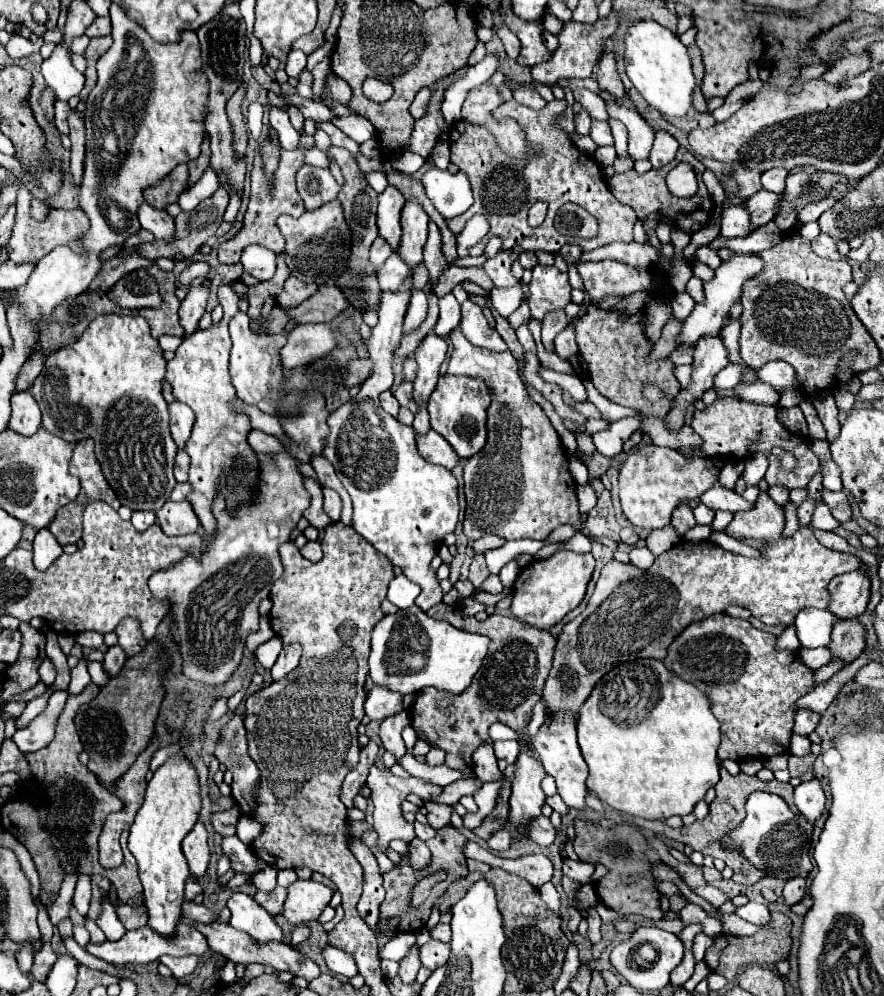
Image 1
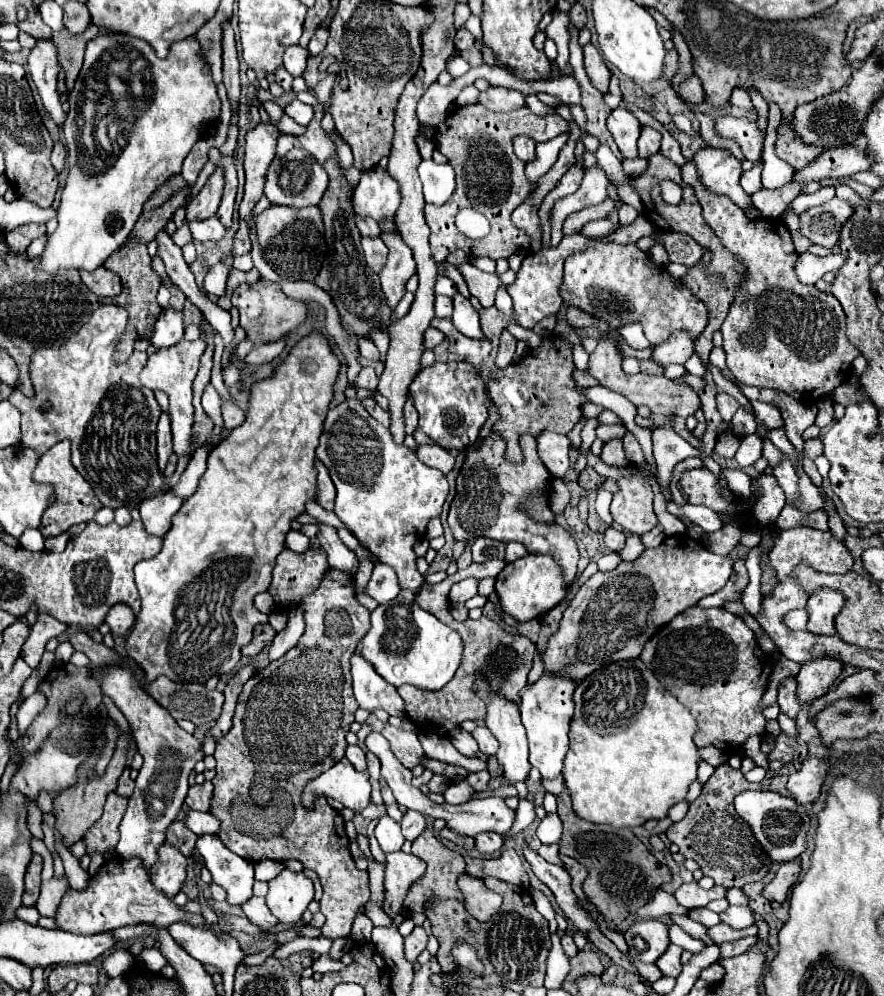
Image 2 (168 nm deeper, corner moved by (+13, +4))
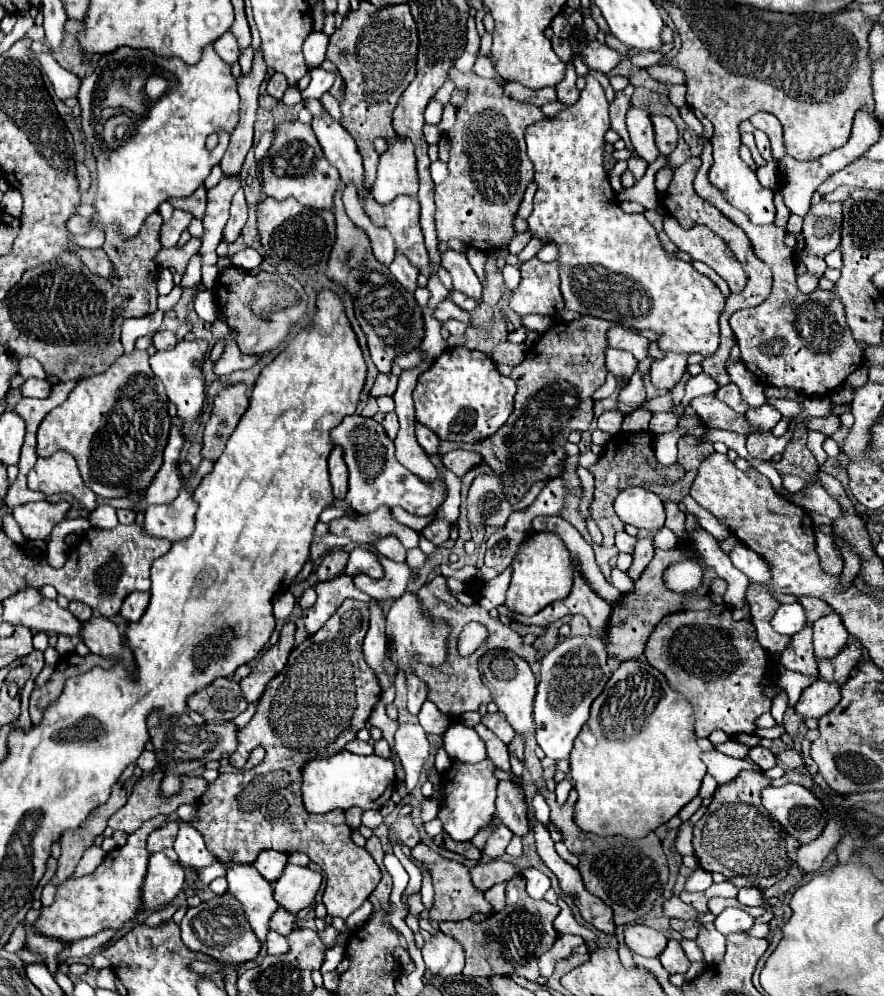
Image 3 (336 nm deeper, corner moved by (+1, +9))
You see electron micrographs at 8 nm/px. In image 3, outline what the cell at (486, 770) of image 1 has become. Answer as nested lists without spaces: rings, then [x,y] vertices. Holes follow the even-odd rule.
[[[508,780],[498,782],[496,810],[498,810],[498,816],[502,818],[502,824],[508,826],[516,836],[526,836],[530,832],[524,794]]]

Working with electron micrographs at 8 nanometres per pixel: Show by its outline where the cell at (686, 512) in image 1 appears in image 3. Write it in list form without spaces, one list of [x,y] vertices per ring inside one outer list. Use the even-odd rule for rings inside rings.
[[[642,538],[638,540],[636,544],[636,550],[634,550],[634,562],[628,570],[628,576],[634,580],[638,578],[638,574],[646,568],[646,564],[650,562],[650,558],[654,556],[654,538]]]

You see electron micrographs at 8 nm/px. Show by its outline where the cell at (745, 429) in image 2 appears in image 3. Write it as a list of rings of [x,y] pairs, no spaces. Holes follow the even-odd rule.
[[[740,360],[730,362],[726,366],[726,372],[730,376],[730,382],[734,382],[740,388],[740,394],[750,408],[758,408],[758,406],[766,404],[764,384]]]

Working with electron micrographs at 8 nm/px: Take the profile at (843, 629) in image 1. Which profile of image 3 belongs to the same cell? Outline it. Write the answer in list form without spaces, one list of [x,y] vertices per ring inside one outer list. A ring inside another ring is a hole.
[[[818,678],[814,684],[810,684],[802,692],[794,710],[802,718],[820,718],[828,714],[836,706],[838,700],[840,700],[840,684]]]

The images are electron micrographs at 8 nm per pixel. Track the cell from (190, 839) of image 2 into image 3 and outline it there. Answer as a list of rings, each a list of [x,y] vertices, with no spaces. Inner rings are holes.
[[[170,820],[166,822],[164,826],[156,828],[150,838],[148,838],[148,850],[154,854],[154,852],[164,852],[170,860],[176,862],[176,850],[174,850],[174,840],[176,840],[176,834],[178,834],[178,822],[176,820]]]

